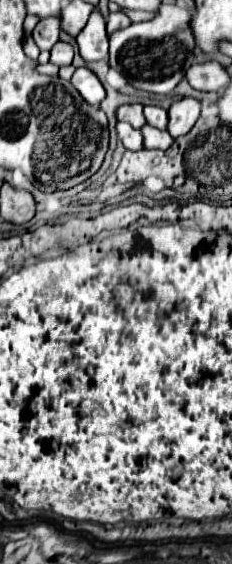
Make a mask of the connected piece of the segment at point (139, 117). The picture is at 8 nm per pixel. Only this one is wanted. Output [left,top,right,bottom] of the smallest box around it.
[117,104,147,128]

